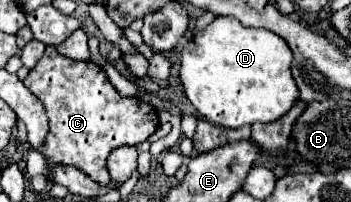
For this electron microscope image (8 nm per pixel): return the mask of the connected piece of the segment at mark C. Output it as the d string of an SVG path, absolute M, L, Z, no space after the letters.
M48 47L42 61L28 73L24 85L42 101L48 115L48 135L36 151L50 163L74 165L100 185L110 181L106 171L108 155L122 145L138 145L146 141L158 127L156 109L136 97L122 97L102 67L84 61L72 61Z

